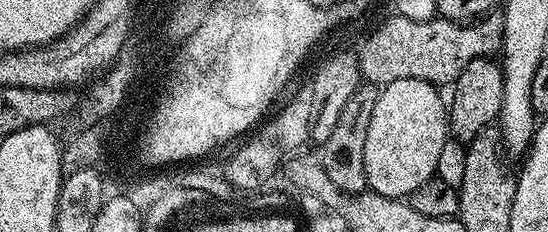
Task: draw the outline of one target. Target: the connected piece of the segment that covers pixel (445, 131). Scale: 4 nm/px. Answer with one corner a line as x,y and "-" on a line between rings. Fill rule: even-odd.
396,79
380,88
363,150
368,190
388,199
404,200
436,176
439,155
451,139
447,103
437,91
434,84
418,79

